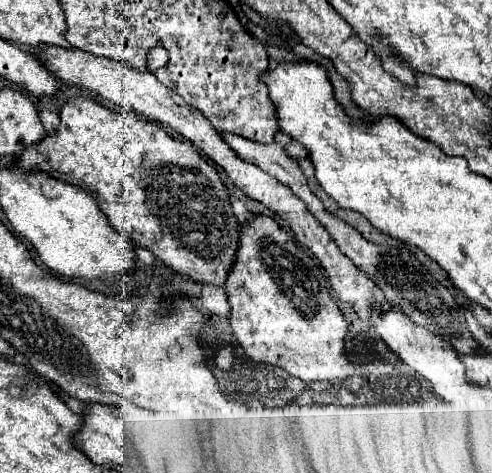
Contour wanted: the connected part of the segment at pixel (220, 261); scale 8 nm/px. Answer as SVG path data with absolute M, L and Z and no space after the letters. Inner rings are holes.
M75 96L71 98L65 108L61 110L61 124L57 128L55 134L43 138L37 146L29 146L21 156L19 156L19 162L17 162L17 168L21 168L23 172L31 172L31 170L37 170L37 172L43 172L43 174L49 174L61 182L67 182L67 184L73 184L73 186L81 186L81 190L87 190L91 192L99 204L101 204L101 210L109 216L109 222L121 230L121 232L127 232L133 242L141 248L147 248L151 250L161 262L165 262L169 268L173 268L175 272L191 278L193 282L199 282L199 284L213 284L213 286L219 286L223 288L225 286L225 278L229 276L229 270L233 268L233 262L235 262L235 254L237 254L237 246L239 246L239 234L241 234L241 224L237 220L237 216L233 214L231 210L231 198L229 198L229 192L225 188L225 184L221 182L217 170L193 148L191 142L187 140L181 140L181 138L175 138L171 136L167 130L163 130L159 124L155 122L149 122L149 120L143 120L139 118L137 114L133 112L113 112L109 108L103 108L101 104L97 104L95 100L91 98L81 98L81 96Z

